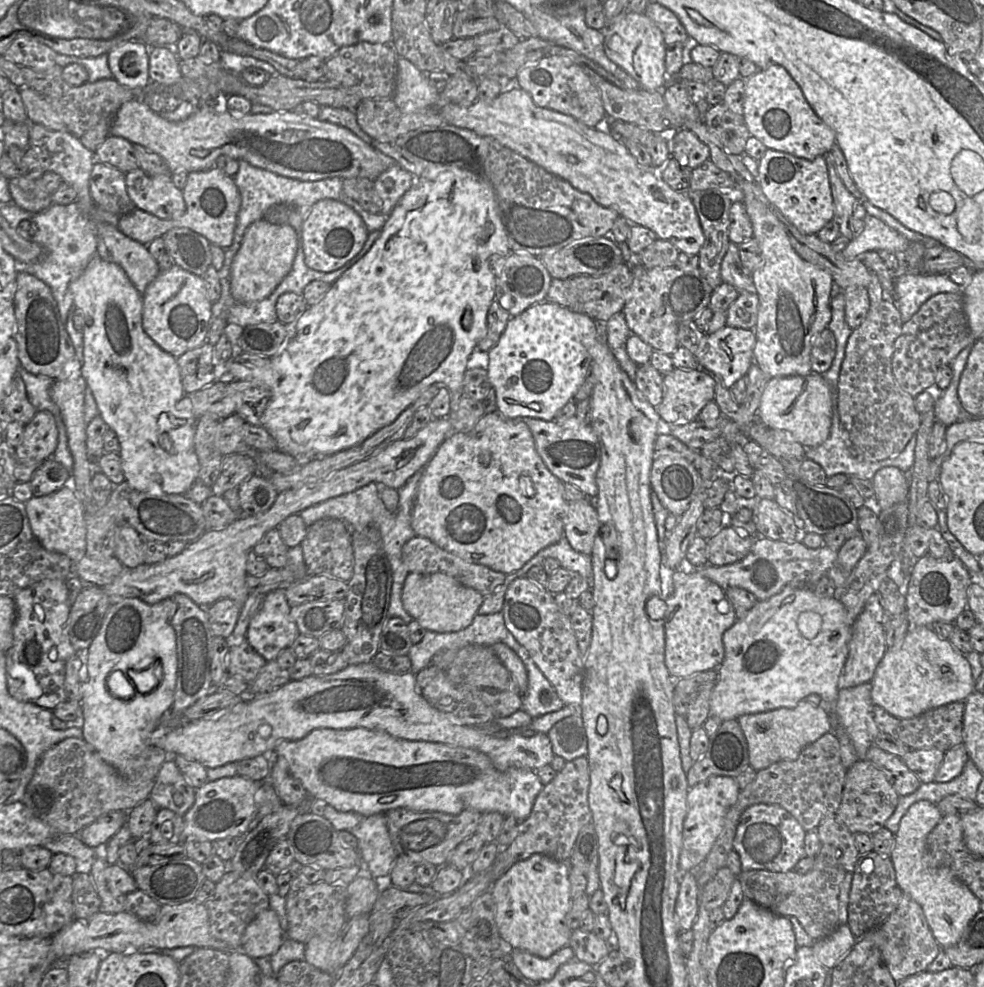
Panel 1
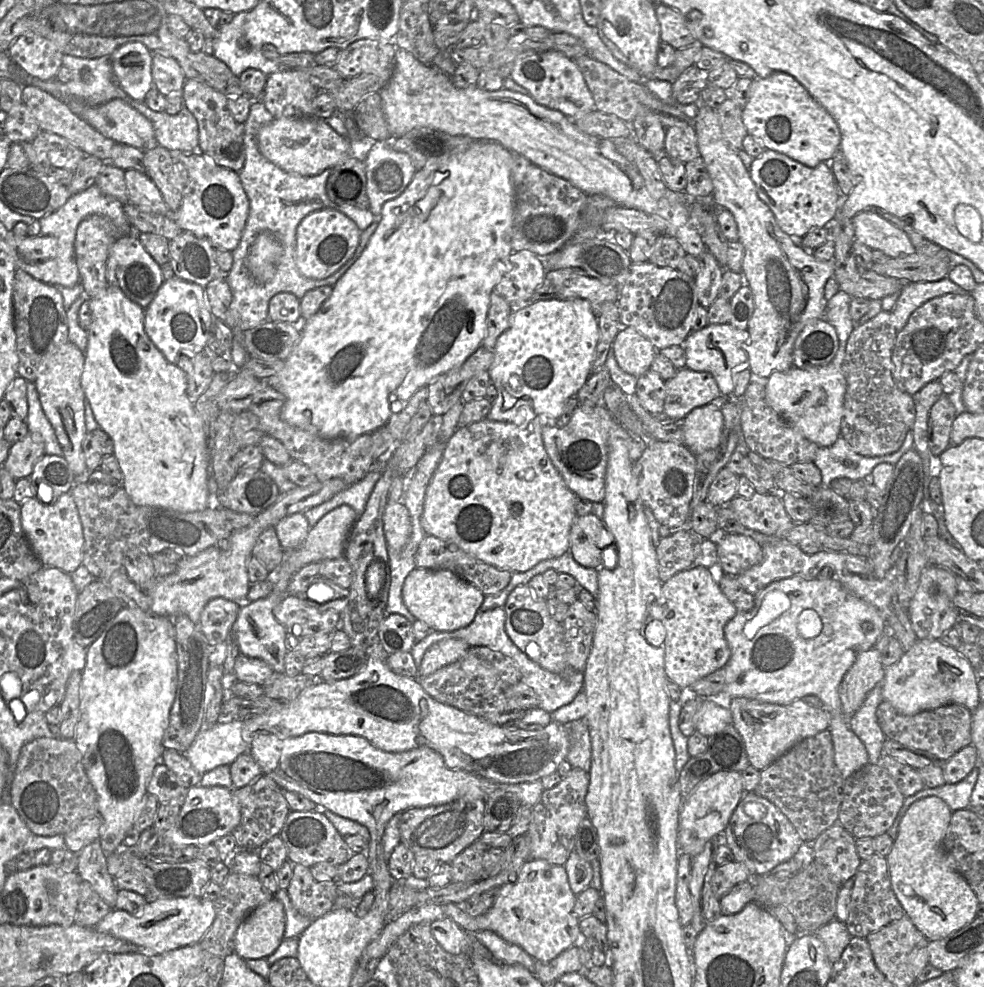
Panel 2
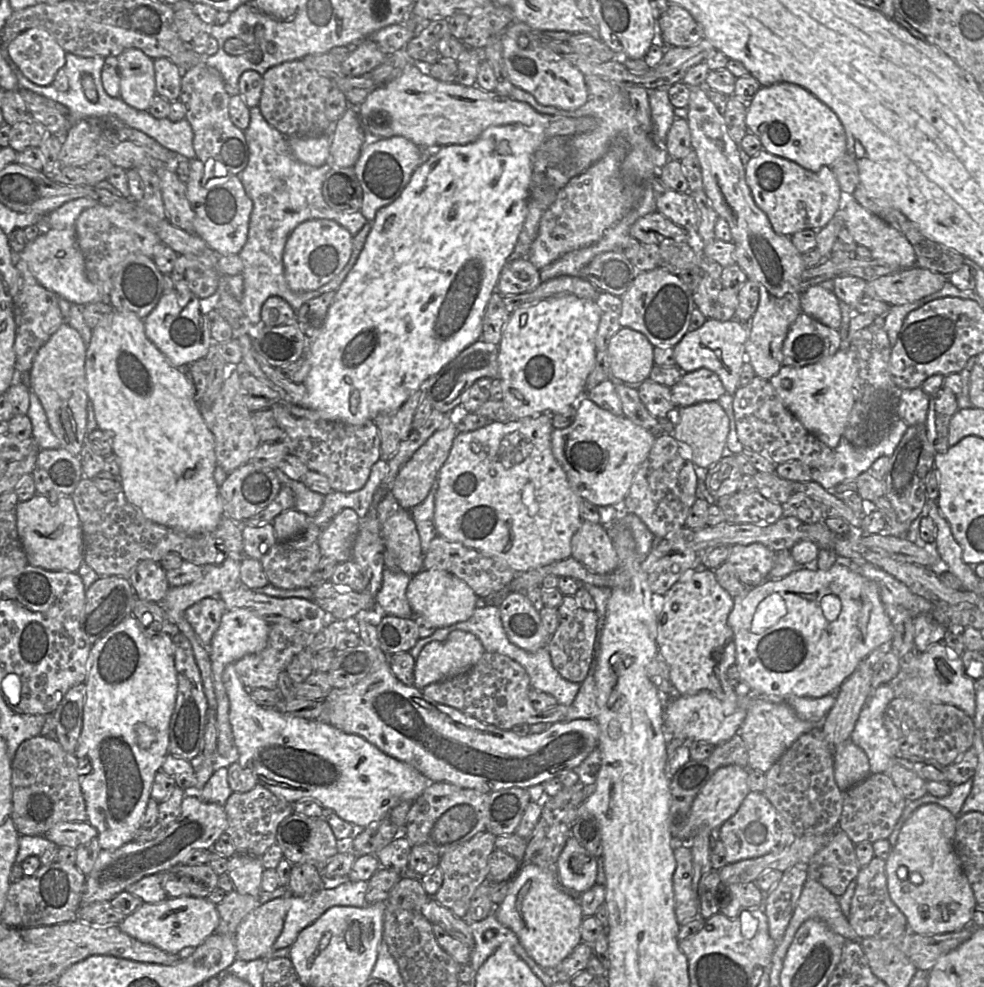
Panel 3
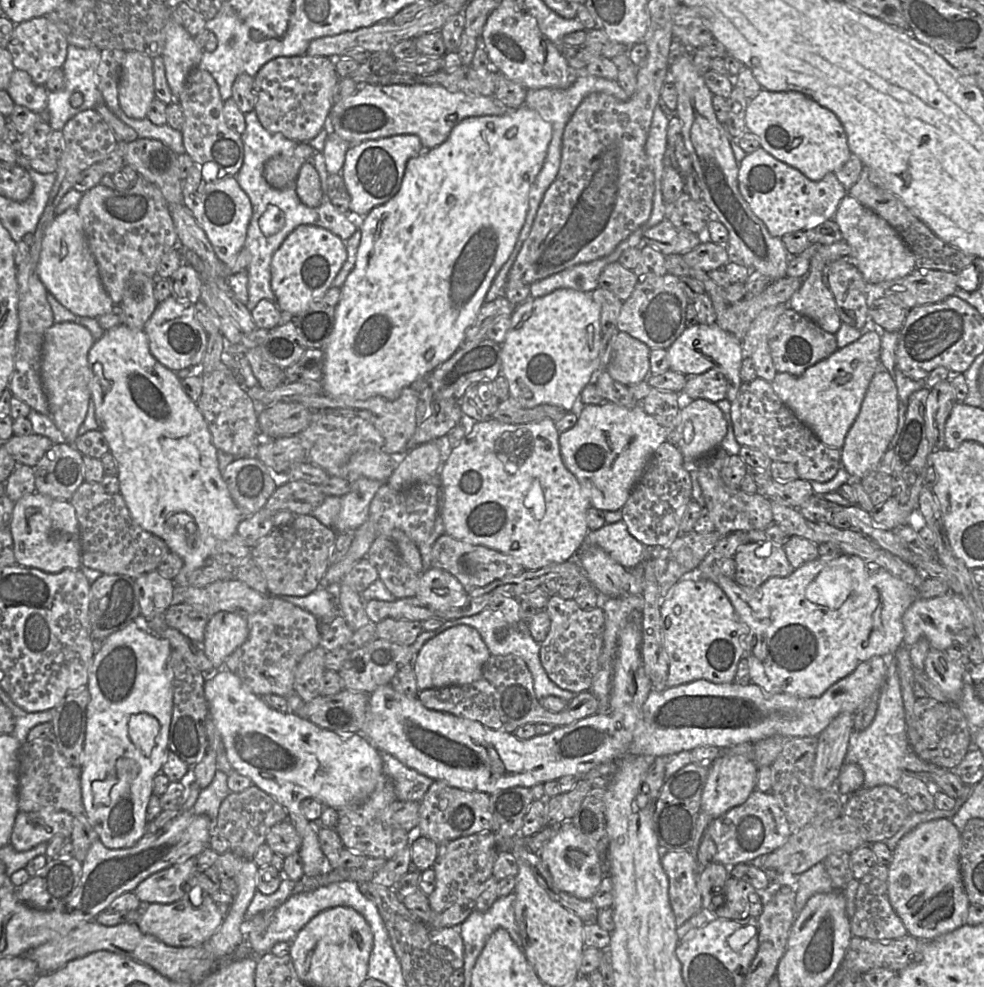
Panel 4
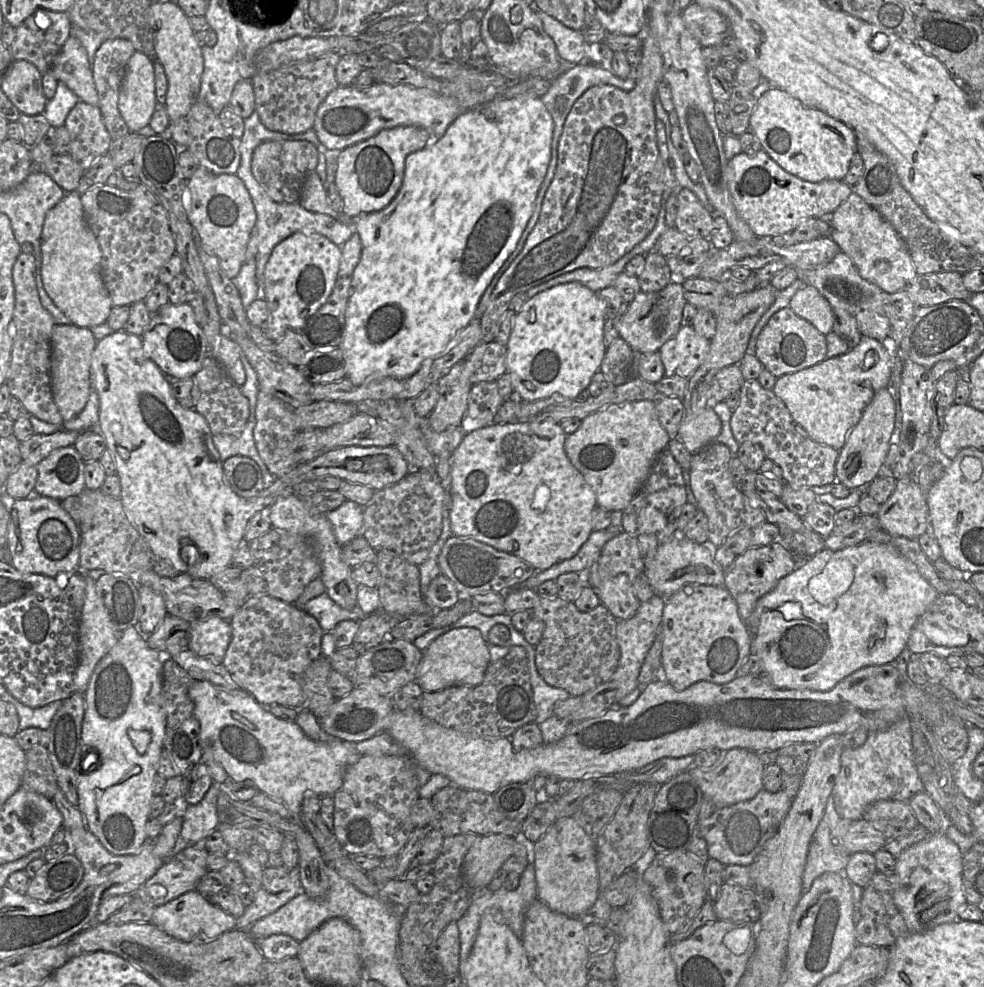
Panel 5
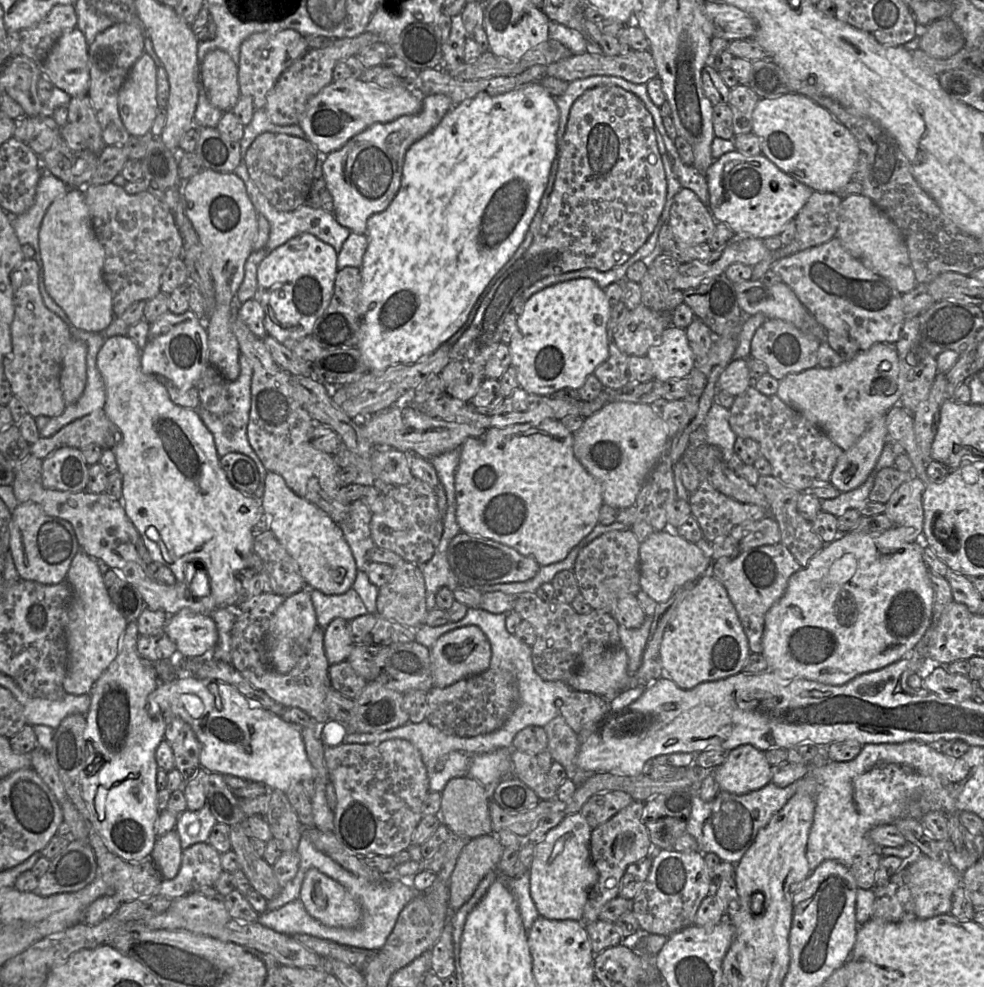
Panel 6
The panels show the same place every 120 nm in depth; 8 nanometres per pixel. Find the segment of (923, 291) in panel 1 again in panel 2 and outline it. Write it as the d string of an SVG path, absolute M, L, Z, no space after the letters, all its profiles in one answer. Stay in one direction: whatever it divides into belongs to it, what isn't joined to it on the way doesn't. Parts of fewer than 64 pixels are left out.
M947 276L930 282L904 282L894 308L891 310L891 321L897 332L906 325L910 315L928 300L946 293L965 293L959 285Z

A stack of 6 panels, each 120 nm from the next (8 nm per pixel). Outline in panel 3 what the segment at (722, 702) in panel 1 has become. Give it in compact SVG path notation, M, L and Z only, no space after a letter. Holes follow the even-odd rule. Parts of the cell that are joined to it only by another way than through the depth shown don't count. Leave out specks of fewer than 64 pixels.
M816 561L814 565L803 566L783 578L768 579L747 588L743 594L733 598L734 607L728 616L728 625L734 633L735 665L741 679L754 694L778 698L820 698L836 694L863 659L881 644L892 640L894 626L874 581L842 564L835 563L828 570L818 569ZM826 595L835 595L841 601L841 613L835 621L828 621L823 614L821 599ZM851 740L835 748L834 778L842 792L861 782L871 774L869 759Z

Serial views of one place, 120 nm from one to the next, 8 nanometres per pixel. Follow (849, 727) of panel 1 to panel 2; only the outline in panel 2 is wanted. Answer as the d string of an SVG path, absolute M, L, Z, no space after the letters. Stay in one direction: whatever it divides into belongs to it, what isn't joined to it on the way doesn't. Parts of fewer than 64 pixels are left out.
M877 684L869 691L856 713L849 718L849 727L864 744L871 764L879 764L883 755L882 746L886 736L876 716L876 709L883 700L881 684Z

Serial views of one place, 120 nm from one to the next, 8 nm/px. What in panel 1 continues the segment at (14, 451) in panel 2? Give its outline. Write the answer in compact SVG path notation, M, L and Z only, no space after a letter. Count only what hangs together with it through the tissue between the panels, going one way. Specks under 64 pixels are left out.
M39 410L24 426L23 439L15 448L17 463L45 461L52 457L57 445L58 429L53 414L47 410Z

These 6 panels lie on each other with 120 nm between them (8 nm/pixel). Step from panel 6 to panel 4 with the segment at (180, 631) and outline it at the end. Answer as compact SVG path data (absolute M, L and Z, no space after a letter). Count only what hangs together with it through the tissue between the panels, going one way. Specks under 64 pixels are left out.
M221 611L209 619L200 646L215 670L219 670L224 668L228 656L247 640L248 635L246 617Z

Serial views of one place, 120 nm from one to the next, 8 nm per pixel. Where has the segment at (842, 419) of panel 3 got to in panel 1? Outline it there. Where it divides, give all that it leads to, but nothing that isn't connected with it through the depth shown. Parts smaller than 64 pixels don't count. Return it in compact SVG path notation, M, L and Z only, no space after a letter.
M822 374L771 377L761 395L758 417L768 427L786 431L804 447L821 445L829 436L832 422L831 389Z

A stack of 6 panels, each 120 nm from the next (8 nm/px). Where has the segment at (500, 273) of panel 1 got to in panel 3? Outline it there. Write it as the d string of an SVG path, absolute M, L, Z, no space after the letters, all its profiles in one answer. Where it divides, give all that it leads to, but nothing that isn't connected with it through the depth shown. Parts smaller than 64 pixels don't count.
M527 257L507 262L497 284L497 291L503 295L517 295L532 292L542 283L538 270Z

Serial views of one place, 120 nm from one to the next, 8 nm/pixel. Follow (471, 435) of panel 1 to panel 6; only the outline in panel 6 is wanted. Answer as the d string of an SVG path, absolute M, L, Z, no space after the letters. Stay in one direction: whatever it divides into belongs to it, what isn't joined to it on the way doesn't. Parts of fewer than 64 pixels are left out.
M560 420L523 423L505 428L491 428L476 438L468 438L460 447L460 462L455 474L456 519L463 533L508 546L534 559L541 567L563 561L569 553L599 524L600 510L605 504L600 483L586 470L574 453L574 434Z

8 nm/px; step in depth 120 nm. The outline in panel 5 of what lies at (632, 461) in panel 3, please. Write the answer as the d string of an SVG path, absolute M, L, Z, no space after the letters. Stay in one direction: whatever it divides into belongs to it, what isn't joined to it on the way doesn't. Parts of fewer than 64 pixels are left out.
M641 400L611 404L585 417L578 430L567 436L565 451L572 464L592 487L598 507L611 512L624 511L645 484L658 454L668 447L669 441L653 401Z

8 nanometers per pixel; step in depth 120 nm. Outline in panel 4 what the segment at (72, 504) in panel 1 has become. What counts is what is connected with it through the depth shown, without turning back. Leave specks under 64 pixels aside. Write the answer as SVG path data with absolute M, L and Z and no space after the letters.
M38 492L14 502L9 530L13 539L16 564L47 573L81 567L79 523L70 501L52 498Z

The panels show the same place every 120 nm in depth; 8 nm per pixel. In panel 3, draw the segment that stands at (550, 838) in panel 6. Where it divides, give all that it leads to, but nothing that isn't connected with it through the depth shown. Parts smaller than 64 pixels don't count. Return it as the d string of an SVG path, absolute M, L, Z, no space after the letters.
M571 835L555 864L563 889L580 895L596 884L597 859Z

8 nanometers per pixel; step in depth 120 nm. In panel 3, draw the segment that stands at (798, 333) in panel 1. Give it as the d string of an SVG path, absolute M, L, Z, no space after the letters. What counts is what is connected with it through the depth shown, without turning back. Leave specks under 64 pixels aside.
M707 83L690 89L687 122L692 147L701 165L704 192L719 217L729 224L736 264L759 290L758 308L750 320L750 332L745 343L745 362L751 364L756 376L770 380L783 366L784 340L790 326L802 313L800 278L807 268L802 254L791 241L792 236L777 234L767 215L756 205L746 182L738 145L731 138L723 115L710 101Z

